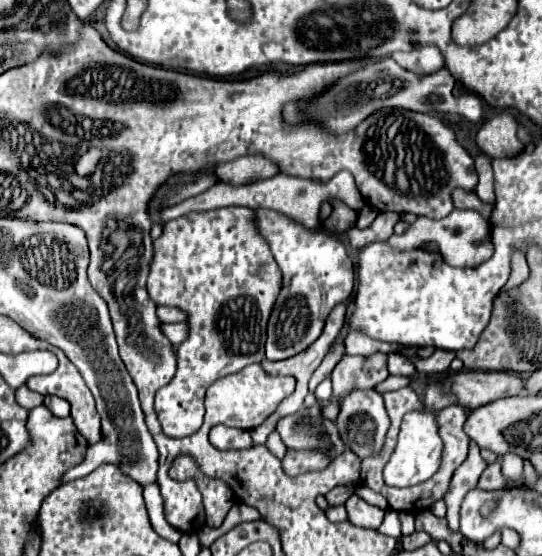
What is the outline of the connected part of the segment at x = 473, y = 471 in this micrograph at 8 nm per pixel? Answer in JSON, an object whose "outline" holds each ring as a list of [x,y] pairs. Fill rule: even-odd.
{"outline":[[[470,440],[470,453],[466,457],[466,461],[454,471],[450,487],[444,495],[446,501],[446,521],[448,521],[448,529],[452,533],[458,531],[458,511],[460,511],[460,501],[464,499],[464,495],[476,487],[476,481],[480,477],[480,473],[484,471],[484,467],[488,463],[484,463],[484,459],[478,453],[480,449],[474,445],[474,441]]]}

